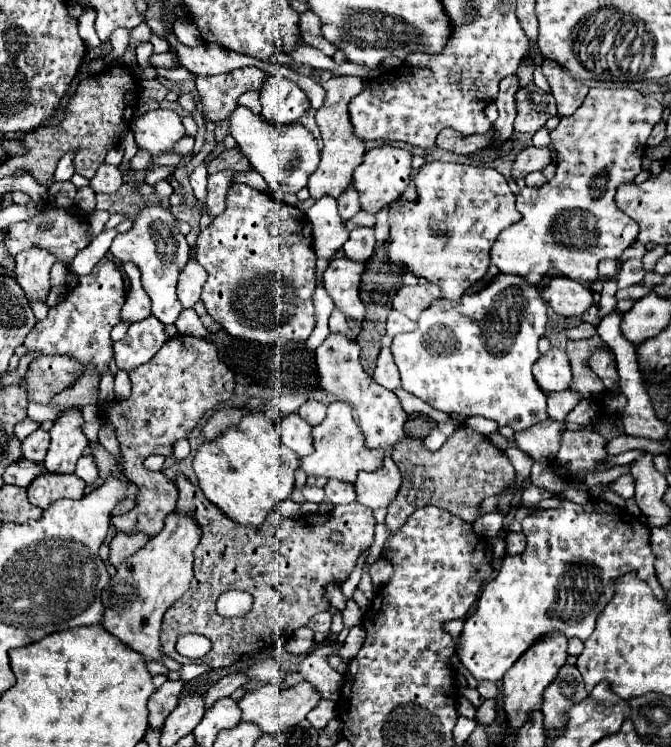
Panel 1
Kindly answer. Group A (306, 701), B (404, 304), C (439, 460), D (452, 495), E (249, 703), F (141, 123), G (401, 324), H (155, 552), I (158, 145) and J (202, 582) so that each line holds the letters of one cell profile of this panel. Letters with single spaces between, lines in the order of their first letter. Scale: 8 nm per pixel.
A E
B
C D
F I
G
H
J

